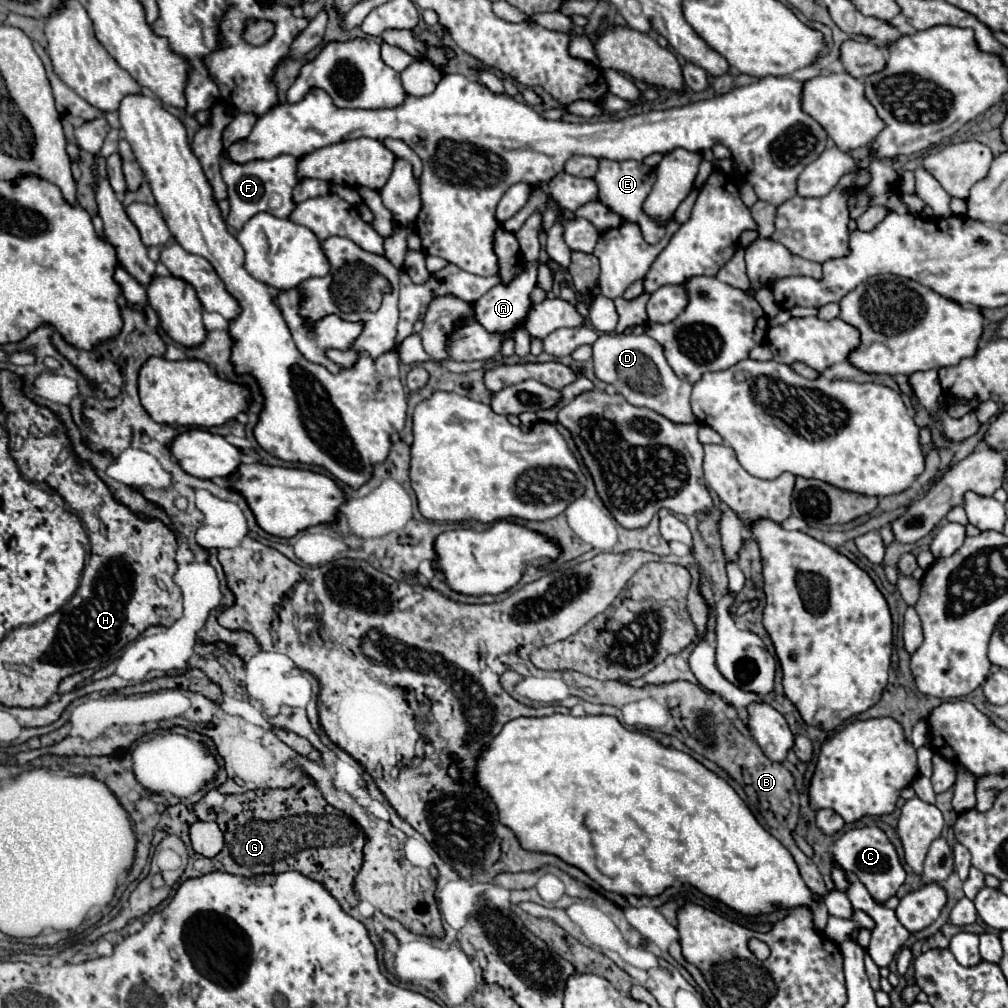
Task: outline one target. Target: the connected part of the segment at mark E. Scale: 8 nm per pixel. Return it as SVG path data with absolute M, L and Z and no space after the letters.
M600 160L600 168L594 176L594 182L598 184L598 200L602 204L606 204L612 212L616 212L618 216L624 218L624 222L632 222L638 224L644 240L648 244L656 244L662 236L664 236L664 228L658 226L656 222L652 222L644 212L642 212L642 202L648 196L648 192L652 190L652 184L656 182L656 174L652 168L648 168L642 162L636 160L624 160L624 162L612 162L612 160Z

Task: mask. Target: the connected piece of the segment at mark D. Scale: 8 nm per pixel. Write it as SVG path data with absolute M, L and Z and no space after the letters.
M600 334L592 344L594 372L602 382L612 384L630 404L650 408L672 422L696 422L696 416L690 410L690 392L692 386L680 380L668 366L662 348L656 340L646 334Z

